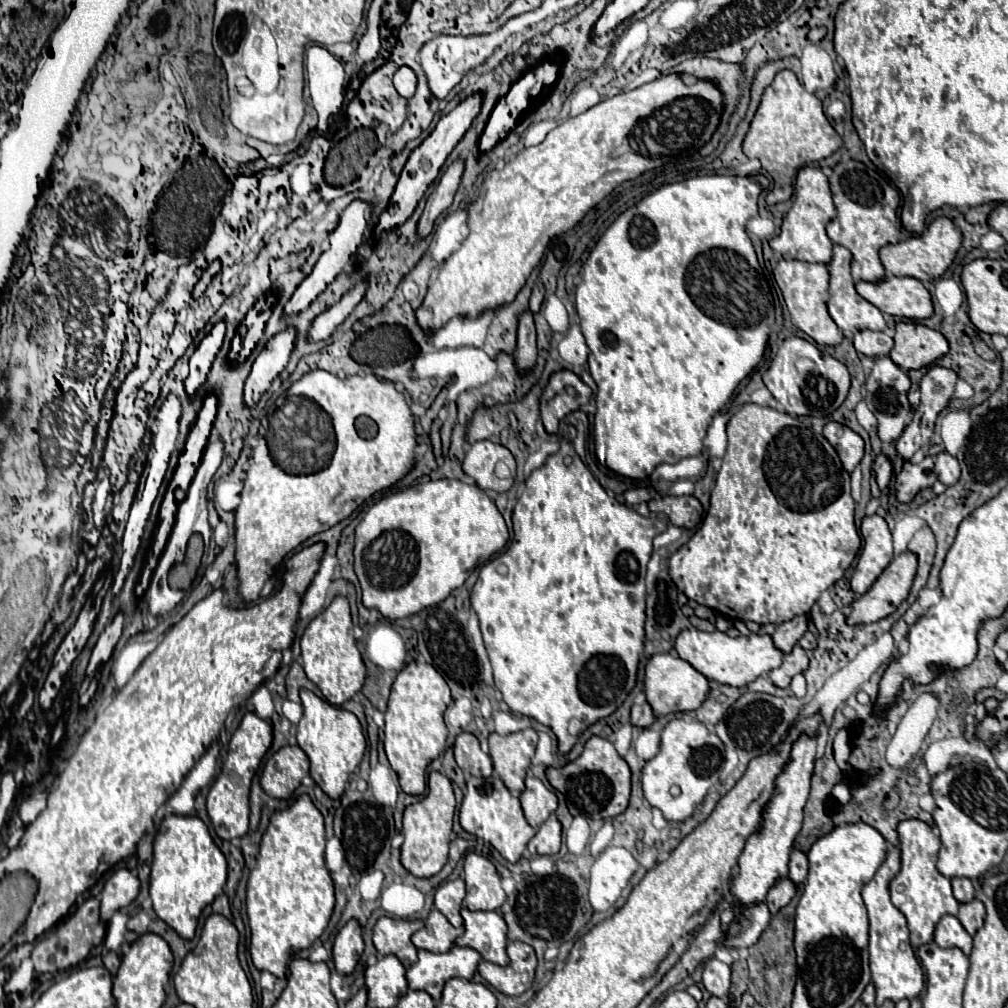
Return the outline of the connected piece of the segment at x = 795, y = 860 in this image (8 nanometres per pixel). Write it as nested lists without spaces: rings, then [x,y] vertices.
[[[793,850],[789,860],[789,880],[793,884],[803,884],[805,878],[807,878],[807,856],[799,850]]]

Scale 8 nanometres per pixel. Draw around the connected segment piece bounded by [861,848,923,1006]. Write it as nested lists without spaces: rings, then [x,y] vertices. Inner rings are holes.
[[[895,848],[887,854],[885,862],[879,866],[871,882],[863,886],[863,902],[869,912],[869,956],[871,956],[871,978],[877,988],[877,1004],[881,1006],[883,1000],[899,1002],[903,998],[911,1000],[917,998],[923,990],[923,970],[915,958],[915,952],[909,944],[909,930],[905,916],[891,904],[889,900],[889,882],[901,870],[901,852]]]

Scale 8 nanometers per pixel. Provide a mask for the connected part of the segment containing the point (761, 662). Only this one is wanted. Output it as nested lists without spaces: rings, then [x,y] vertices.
[[[697,628],[683,630],[675,640],[677,654],[687,660],[695,670],[699,670],[705,678],[729,684],[729,686],[747,686],[761,674],[781,666],[783,652],[777,650],[773,644],[773,638],[769,634],[749,634],[749,636],[737,636],[731,638],[725,632],[701,632]]]

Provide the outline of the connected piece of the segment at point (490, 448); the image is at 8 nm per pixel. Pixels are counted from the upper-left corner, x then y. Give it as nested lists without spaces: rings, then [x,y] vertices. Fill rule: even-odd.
[[[481,440],[481,442],[471,444],[471,448],[467,450],[465,460],[463,460],[463,470],[467,476],[477,480],[479,488],[507,492],[515,480],[515,458],[505,446],[489,442],[489,440]],[[497,462],[507,462],[507,466],[511,468],[511,478],[495,476]]]

